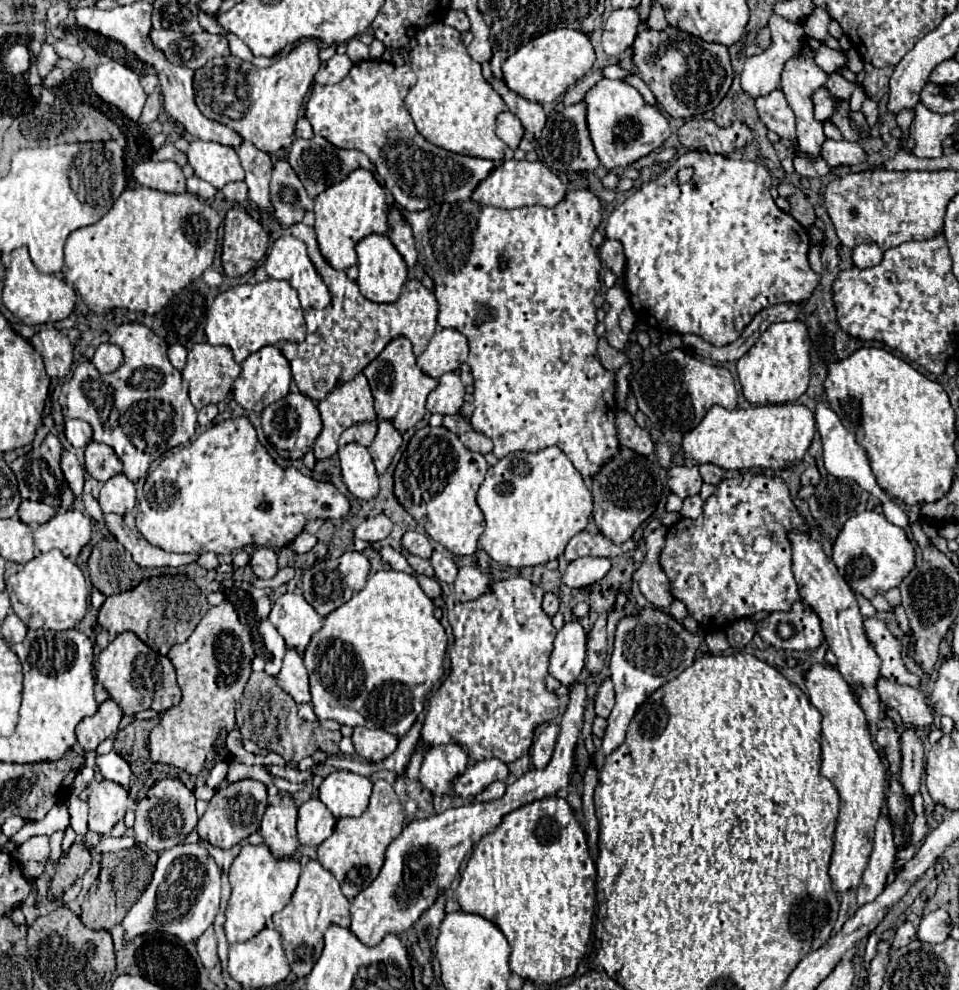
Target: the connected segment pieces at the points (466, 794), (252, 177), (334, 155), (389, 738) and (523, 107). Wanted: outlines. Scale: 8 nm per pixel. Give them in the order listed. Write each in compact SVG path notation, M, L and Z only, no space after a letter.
M483 759L479 763L473 763L467 767L467 771L455 779L453 791L455 797L469 799L477 797L487 785L495 781L505 781L509 775L509 769L499 759Z
M243 141L239 147L235 147L235 153L239 155L241 167L245 169L245 183L249 187L249 199L261 211L273 213L273 205L269 199L269 179L273 171L271 157L249 141Z
M323 137L295 139L293 141L293 155L289 155L289 163L293 165L293 169L295 169L297 177L301 179L301 183L305 185L309 197L317 197L327 187L331 187L335 183L341 183L351 171L355 171L359 167L375 171L375 167L369 161L369 157L365 157L361 151L355 151L355 149L337 149L337 147L333 147Z
M355 727L353 729L353 745L357 753L371 761L379 763L385 757L389 757L397 749L399 739L385 729L367 729L367 727Z
M491 77L487 79L489 85L493 85L493 89L497 89L497 93L501 95L501 99L505 101L505 105L509 107L509 111L519 117L519 121L523 123L525 131L531 133L535 139L539 139L543 127L545 127L545 113L543 113L543 107L539 103L533 103L533 101L527 101L523 97L519 97L517 93L513 93L501 79L497 77Z

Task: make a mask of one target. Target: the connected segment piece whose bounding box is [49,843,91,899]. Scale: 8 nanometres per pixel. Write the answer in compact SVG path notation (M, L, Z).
M73 843L69 853L65 853L55 869L55 877L51 879L49 899L59 899L69 885L73 885L91 865L89 849L83 843Z

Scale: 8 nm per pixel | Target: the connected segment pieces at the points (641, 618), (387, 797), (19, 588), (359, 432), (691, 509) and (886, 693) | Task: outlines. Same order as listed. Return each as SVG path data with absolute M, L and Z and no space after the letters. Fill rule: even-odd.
M653 607L627 615L617 623L613 653L609 661L611 681L615 685L615 707L607 719L609 725L603 735L603 745L595 755L597 767L601 767L605 755L609 755L613 749L617 749L623 743L629 721L633 719L639 705L659 687L663 687L665 683L675 679L681 671L691 667L703 643L705 643L705 635L691 633L675 617Z
M379 779L373 785L373 795L371 795L367 811L357 819L351 819L351 817L339 819L333 835L317 847L317 861L335 875L343 895L349 901L353 901L353 897L357 897L361 889L367 889L373 883L373 879L379 875L383 867L385 849L401 833L401 829L403 829L401 803L393 787L387 781Z
M59 549L39 553L27 563L7 561L5 583L11 604L10 613L15 613L27 625L27 629L45 629L45 631L73 629L87 611L89 589L85 575Z
M369 421L369 423L357 423L349 429L345 429L341 439L339 439L339 445L347 445L353 441L353 443L359 443L363 447L369 447L373 437L377 435L377 425L379 425L377 421Z
M693 495L693 497L687 497L683 501L683 509L679 511L681 517L685 519L697 519L701 513L703 513L703 499L699 495Z
M879 677L877 693L885 705L899 711L903 723L911 723L915 727L931 725L933 717L925 703L925 697L919 689L909 687L909 685L897 685L897 683L891 683L889 679Z

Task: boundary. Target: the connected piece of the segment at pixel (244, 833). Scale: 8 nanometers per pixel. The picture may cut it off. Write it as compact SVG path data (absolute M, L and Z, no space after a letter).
M243 779L231 785L223 785L209 801L205 815L199 819L197 833L203 841L209 841L213 847L231 849L235 843L241 843L253 831L259 829L265 809L267 809L267 789L263 783L255 779Z

